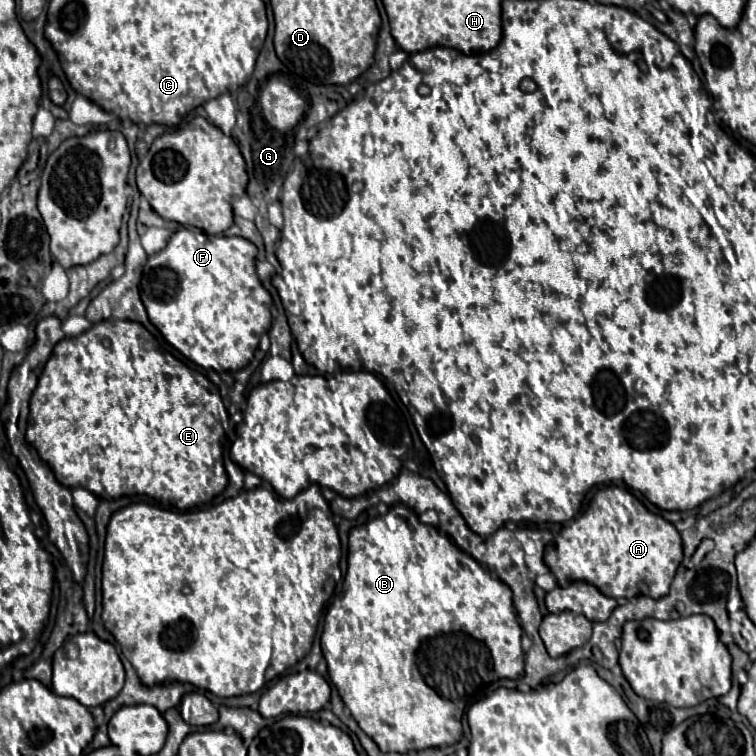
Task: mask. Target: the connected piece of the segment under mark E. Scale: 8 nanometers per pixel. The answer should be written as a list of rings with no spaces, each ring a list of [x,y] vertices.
[[[105,319],[85,333],[77,337],[61,339],[49,361],[45,363],[45,369],[39,377],[39,383],[31,395],[31,413],[29,413],[29,425],[27,425],[27,441],[37,449],[39,457],[53,469],[57,481],[61,485],[75,489],[83,487],[91,493],[97,493],[101,499],[117,499],[123,495],[149,495],[159,501],[173,503],[177,509],[193,509],[205,503],[211,503],[213,497],[217,497],[229,483],[225,467],[223,467],[223,447],[221,441],[225,439],[225,431],[221,420],[230,419],[215,383],[211,383],[203,373],[187,367],[185,363],[177,361],[170,353],[159,347],[159,343],[153,339],[153,335],[137,321],[123,321],[123,319]]]

